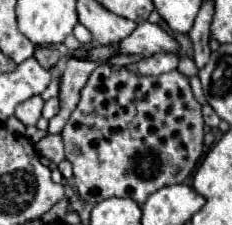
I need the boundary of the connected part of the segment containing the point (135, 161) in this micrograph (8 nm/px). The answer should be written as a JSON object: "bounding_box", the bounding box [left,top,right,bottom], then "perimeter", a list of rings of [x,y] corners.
{"bounding_box":[61,64,205,204],"perimeter":[[[105,64],[97,66],[83,86],[79,104],[65,124],[61,138],[65,144],[65,158],[73,166],[77,192],[85,202],[99,204],[105,198],[123,196],[143,204],[149,194],[159,188],[189,182],[203,154],[203,128],[205,120],[201,114],[201,104],[191,92],[189,78],[179,70],[161,76],[139,76],[125,66]]]}

